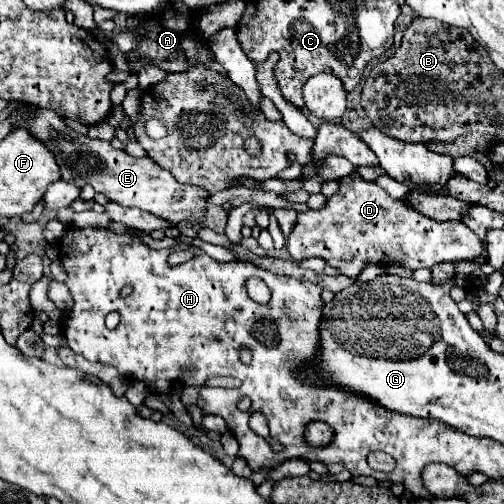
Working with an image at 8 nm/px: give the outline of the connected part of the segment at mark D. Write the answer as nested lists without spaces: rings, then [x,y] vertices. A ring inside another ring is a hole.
[[[358,173],[340,181],[340,191],[328,199],[326,207],[298,213],[286,249],[294,261],[322,257],[328,265],[352,279],[358,277],[366,263],[398,263],[416,271],[420,267],[434,267],[442,261],[476,261],[486,255],[480,237],[462,221],[438,223],[424,217],[414,209],[408,209],[400,199],[392,199],[374,181],[362,179]]]

